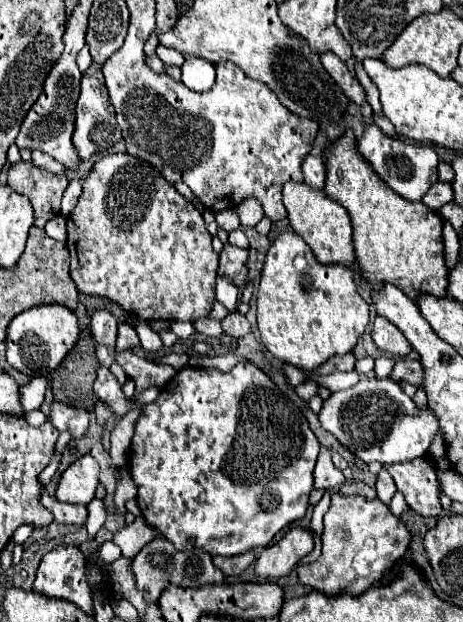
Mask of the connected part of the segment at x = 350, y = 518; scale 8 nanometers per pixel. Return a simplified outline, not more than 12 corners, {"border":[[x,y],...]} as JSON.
{"border":[[333,492],[323,554],[297,566],[327,596],[359,596],[411,534],[379,498]]}

